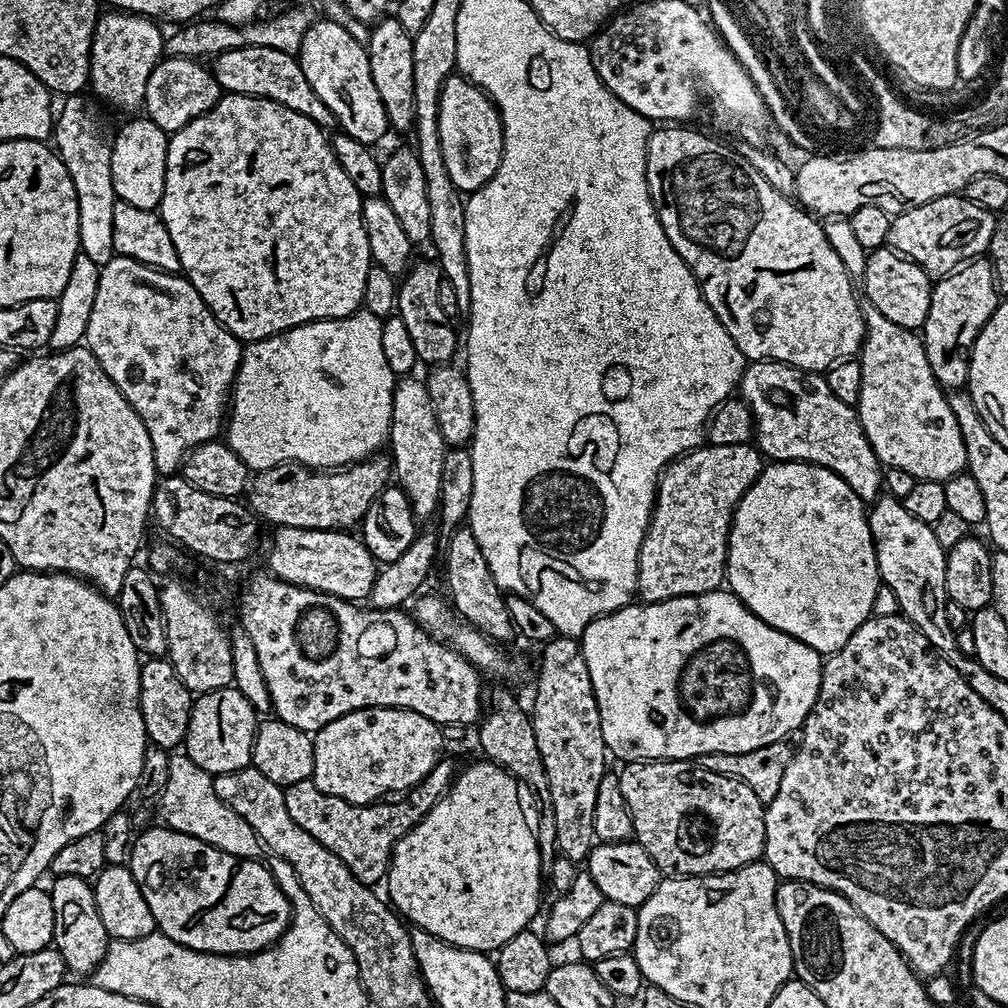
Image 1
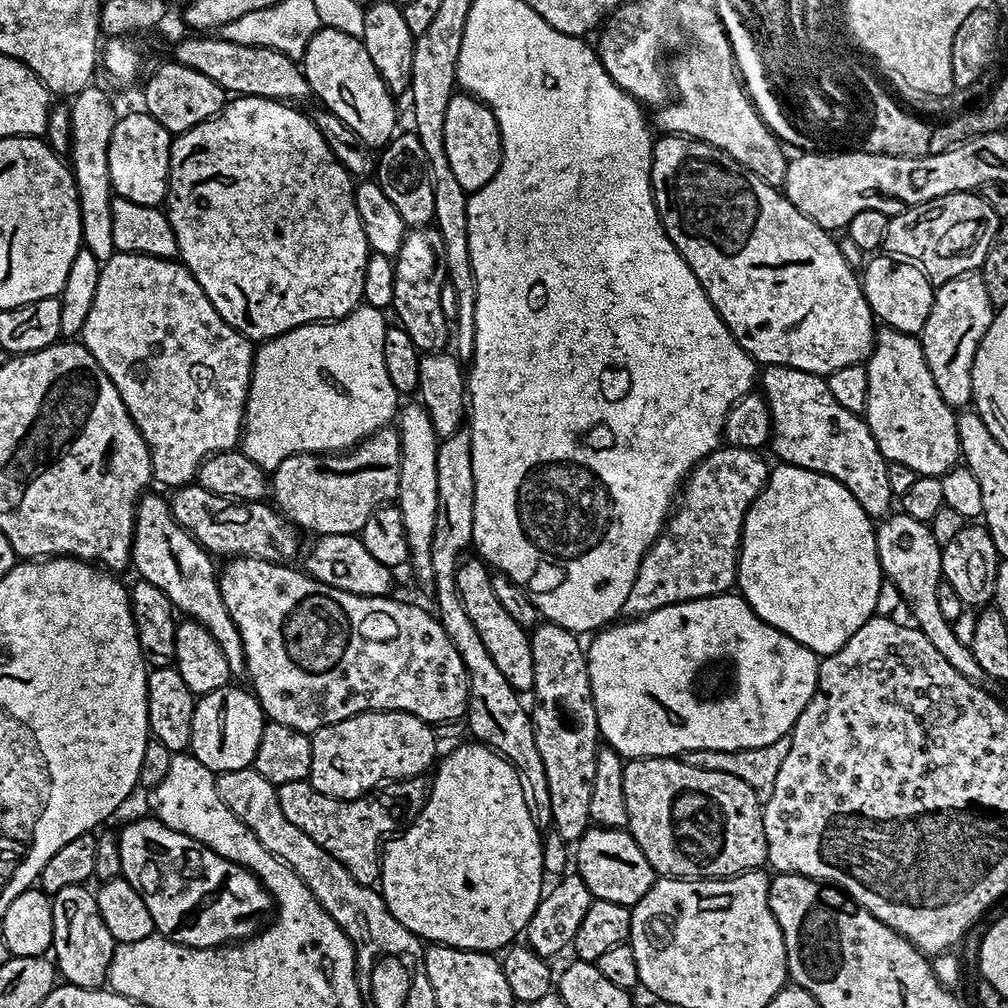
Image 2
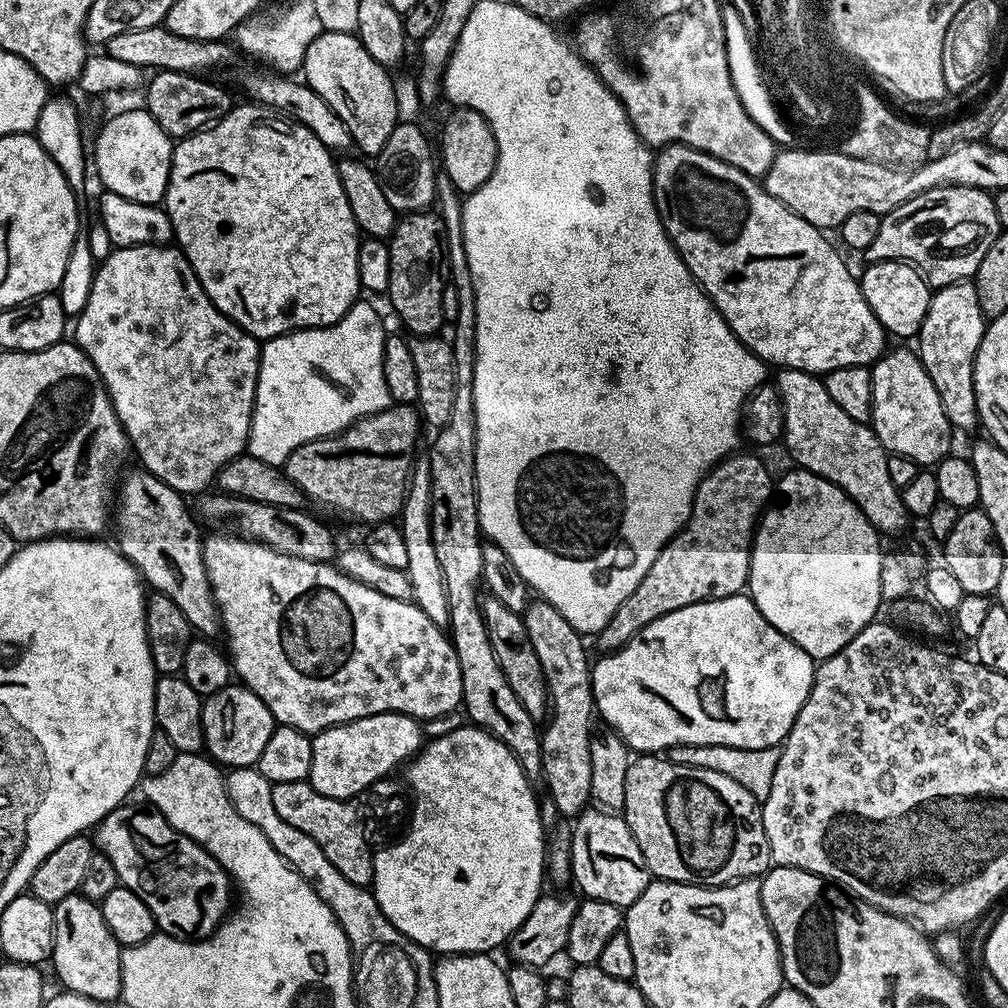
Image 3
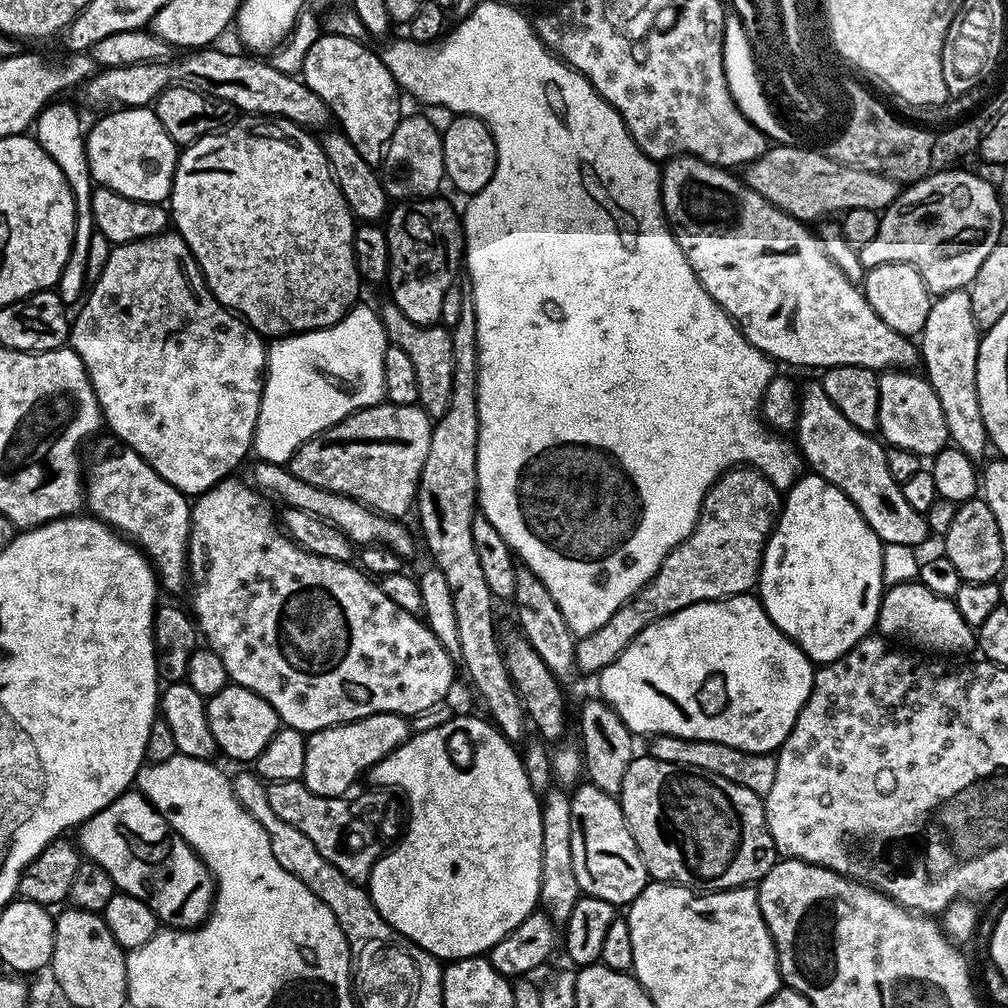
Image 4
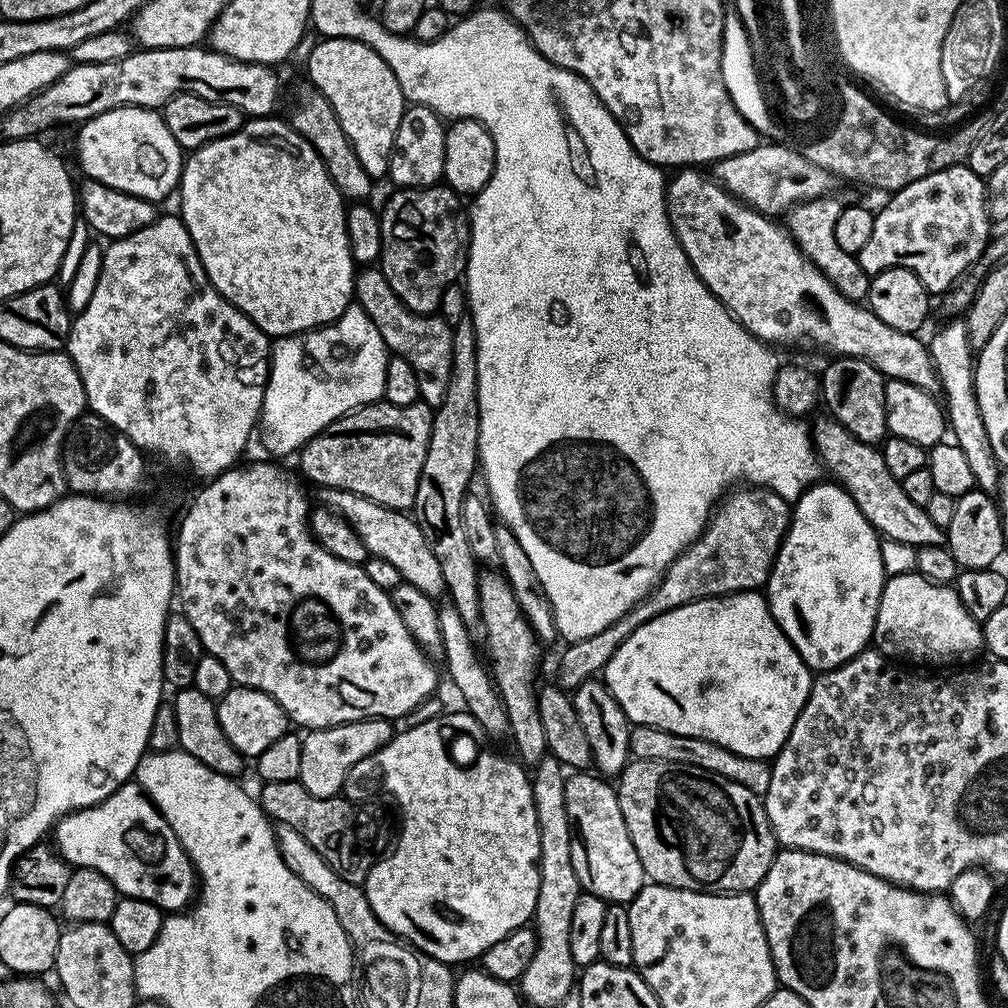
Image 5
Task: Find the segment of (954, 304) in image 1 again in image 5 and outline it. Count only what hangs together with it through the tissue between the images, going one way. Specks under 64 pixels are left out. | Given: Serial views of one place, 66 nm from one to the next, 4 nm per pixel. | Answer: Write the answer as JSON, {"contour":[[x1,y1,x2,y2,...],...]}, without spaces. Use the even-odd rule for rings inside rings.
{"contour":[[956,318,953,324,940,328,927,341,928,352,936,367,940,379,942,407,946,413,946,424,950,429,951,439,966,454,970,470,976,479,976,488,989,494,999,493,1002,465,990,446,990,434,986,434,986,422,982,422,982,410,976,397,976,373,974,371,974,353,963,319]]}

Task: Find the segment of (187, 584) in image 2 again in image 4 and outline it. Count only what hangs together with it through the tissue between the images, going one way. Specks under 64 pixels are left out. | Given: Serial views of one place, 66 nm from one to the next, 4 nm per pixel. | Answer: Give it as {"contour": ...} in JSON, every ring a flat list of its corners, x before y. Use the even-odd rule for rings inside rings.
{"contour":[[100,444,93,450,92,456,96,460,104,460,100,465,87,465,86,468,86,504,91,515,97,520,116,529,129,541,135,542,146,553,152,566,156,570,159,587,168,592,185,591,188,579,188,539,192,525,192,504,189,497,179,492,170,482,166,482,153,468,146,463,134,450,123,446,116,446,112,456,108,456,108,448]]}

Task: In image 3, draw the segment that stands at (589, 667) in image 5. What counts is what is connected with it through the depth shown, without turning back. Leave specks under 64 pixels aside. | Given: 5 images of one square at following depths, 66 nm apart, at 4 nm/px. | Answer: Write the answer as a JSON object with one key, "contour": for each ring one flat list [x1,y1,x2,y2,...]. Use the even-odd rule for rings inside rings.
{"contour":[[740,450,715,464,696,488,692,513,684,527,654,558,654,566,634,586,634,594,614,610,603,630,595,633,599,651,616,652,634,634,654,622,654,618,662,618,662,614,670,614,682,606,741,595,748,587,752,537,773,496,774,476,772,480,767,466,758,457]]}

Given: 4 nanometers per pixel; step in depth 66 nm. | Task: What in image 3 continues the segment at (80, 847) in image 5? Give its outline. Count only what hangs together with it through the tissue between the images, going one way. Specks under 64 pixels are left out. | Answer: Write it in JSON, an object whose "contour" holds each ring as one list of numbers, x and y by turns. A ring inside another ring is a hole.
{"contour":[[128,807,115,808,96,825,95,847,110,858,121,885,150,906,163,935,193,942,208,939,233,907,234,885,227,870,198,842,174,830,159,812]]}

